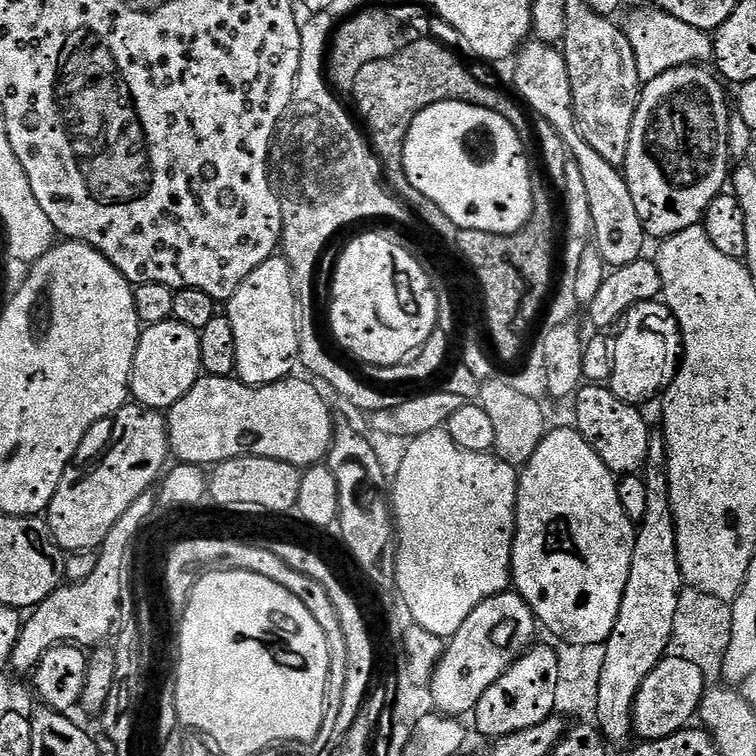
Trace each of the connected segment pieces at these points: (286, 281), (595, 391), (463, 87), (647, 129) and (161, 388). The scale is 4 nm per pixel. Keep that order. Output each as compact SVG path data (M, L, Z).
M277 254L262 262L258 270L238 286L232 299L226 304L226 317L234 330L235 375L243 384L267 386L293 375L292 367L297 367L300 358L300 321L298 319L298 297L296 283L292 280L292 267L283 255Z
M585 383L574 397L577 412L575 429L602 458L602 462L617 477L630 476L643 469L648 457L650 429L639 407L627 404L612 393L604 384Z
M436 38L413 40L410 46L406 46L406 50L378 62L370 62L370 66L362 66L362 70L358 70L358 78L350 85L350 92L356 99L362 124L364 119L363 127L370 137L373 152L380 159L385 183L406 202L421 199L420 192L410 186L405 172L404 150L408 131L418 113L434 106L438 100L464 100L467 104L494 110L494 114L502 114L502 118L510 121L517 132L527 133L525 109L515 99L512 101L506 93L483 84L446 45L439 44Z
M703 63L667 70L643 85L634 126L630 130L630 150L622 171L638 209L638 218L642 218L642 226L649 237L667 238L701 223L710 202L725 191L730 180L728 131L733 109L724 87L725 81Z
M177 320L147 325L140 333L132 363L131 399L148 408L167 410L175 406L202 375L199 344L199 331Z

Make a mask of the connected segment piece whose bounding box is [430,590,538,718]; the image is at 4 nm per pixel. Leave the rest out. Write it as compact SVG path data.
M509 590L486 598L450 637L437 662L430 685L435 711L445 716L467 717L467 712L469 715L475 709L482 694L533 647L536 628L538 632L536 615L519 592Z

